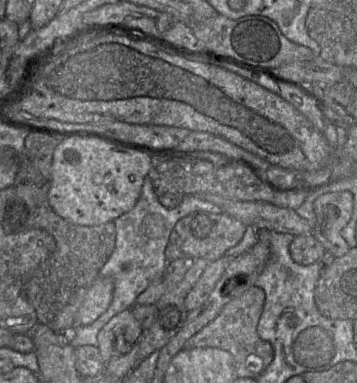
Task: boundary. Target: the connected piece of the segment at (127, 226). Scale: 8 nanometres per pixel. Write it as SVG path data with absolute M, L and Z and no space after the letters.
M148 176L144 178L141 194L135 206L129 212L113 220L116 227L115 249L99 271L100 276L110 277L114 282L111 304L92 324L76 326L76 336L71 341L71 346L74 348L87 345L98 347L98 333L109 320L118 313L132 308L136 298L150 284L163 279L168 264L165 258L165 248L169 235L175 224L193 211L221 212L216 205L193 194L183 195L177 207L165 208L159 203L153 191L152 180Z

